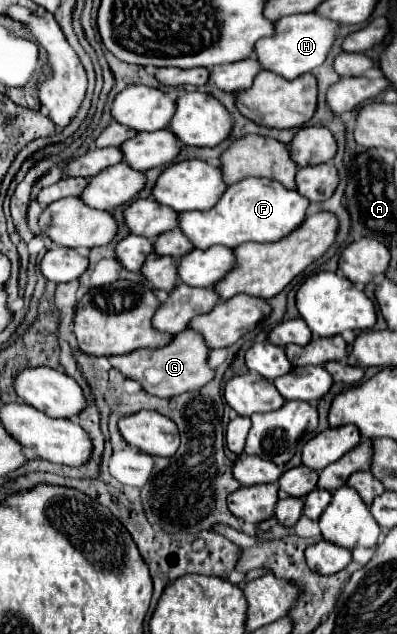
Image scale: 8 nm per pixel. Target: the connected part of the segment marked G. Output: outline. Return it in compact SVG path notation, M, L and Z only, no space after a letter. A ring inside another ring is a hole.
M185 329L183 333L175 335L175 339L167 347L137 349L127 355L109 357L109 361L123 375L139 381L147 393L169 399L169 397L177 397L187 391L201 389L205 383L209 383L215 377L215 371L207 363L207 355L209 355L209 347L205 345L203 335L193 329Z

